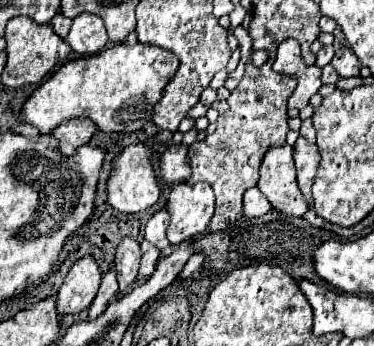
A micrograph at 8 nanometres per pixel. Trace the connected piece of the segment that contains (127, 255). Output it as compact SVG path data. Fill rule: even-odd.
M124 239L116 249L116 261L114 261L114 269L118 275L118 291L124 291L136 279L138 265L140 265L138 241Z

